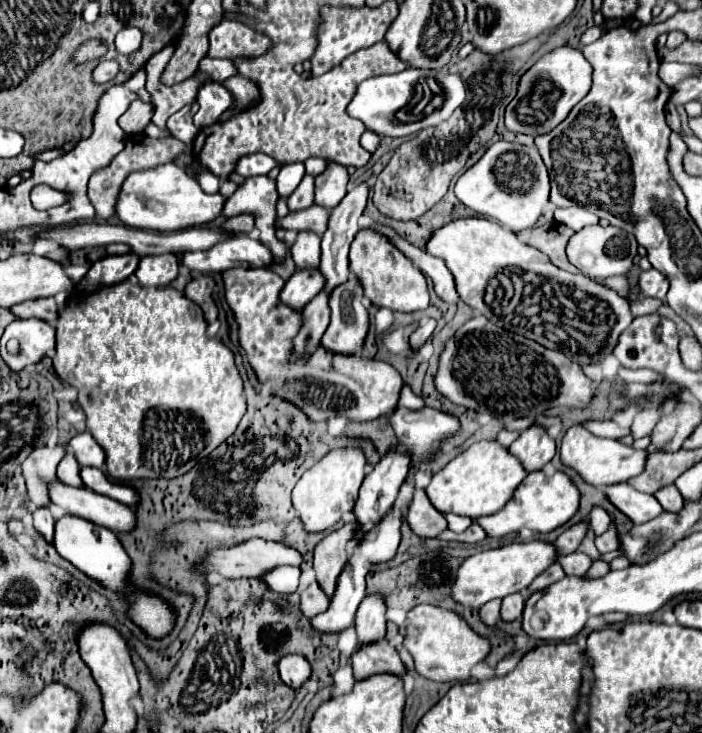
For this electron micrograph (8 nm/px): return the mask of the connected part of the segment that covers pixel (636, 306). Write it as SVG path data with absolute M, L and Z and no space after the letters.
M644 297L640 299L638 303L632 303L630 309L632 309L632 315L638 317L638 315L650 315L650 313L656 313L658 307L662 305L660 299L652 299L652 297Z

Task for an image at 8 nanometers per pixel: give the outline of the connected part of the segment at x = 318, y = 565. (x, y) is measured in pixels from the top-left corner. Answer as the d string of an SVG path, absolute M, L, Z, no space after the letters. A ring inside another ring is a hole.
M350 519L344 527L328 533L314 549L314 571L318 577L318 585L332 599L338 577L348 563L346 545L354 537L354 519Z

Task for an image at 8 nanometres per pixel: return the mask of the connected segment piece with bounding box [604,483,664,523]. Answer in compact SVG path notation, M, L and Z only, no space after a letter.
M616 483L614 487L604 487L608 499L626 513L634 523L646 523L660 513L664 513L662 505L654 495L646 495L638 489L634 489L628 483Z

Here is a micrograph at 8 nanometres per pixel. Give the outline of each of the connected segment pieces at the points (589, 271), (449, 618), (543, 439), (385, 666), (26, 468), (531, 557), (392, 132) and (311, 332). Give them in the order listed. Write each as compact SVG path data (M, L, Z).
M590 225L572 235L572 239L568 241L568 247L566 247L566 255L568 255L570 263L586 277L606 279L606 277L614 277L614 275L624 275L632 267L636 249L638 249L638 243L636 243L634 235L630 235L618 227L612 227L612 225L608 225L608 227Z
M418 605L414 607L406 621L400 627L404 637L404 647L414 657L416 671L432 681L468 681L470 669L484 661L492 651L492 645L486 637L478 635L462 615L452 609L444 609L438 605Z
M532 425L520 433L520 437L510 445L510 453L516 455L526 471L542 469L556 451L556 441L548 435L542 425Z
M388 639L360 645L352 655L352 669L356 679L366 679L380 671L394 671L398 675L406 671L398 651L388 643Z
M40 447L34 449L28 459L22 463L22 471L24 471L24 479L28 485L28 493L30 493L30 501L32 507L30 509L40 509L40 507L50 507L50 495L48 495L48 485L52 481L56 481L56 467L60 463L60 459L64 457L64 447Z
M528 541L528 543L510 543L496 549L480 551L468 557L458 569L452 597L462 605L482 607L486 601L496 597L506 597L510 593L518 593L526 589L542 571L546 571L552 563L560 559L556 547L546 541Z
M408 67L400 73L380 75L360 83L352 103L348 105L348 113L382 137L404 137L446 121L464 99L466 87L458 73Z
M320 291L302 311L302 325L298 335L292 341L292 353L294 355L314 355L314 351L320 347L320 339L330 323L330 307L328 307L328 295Z

